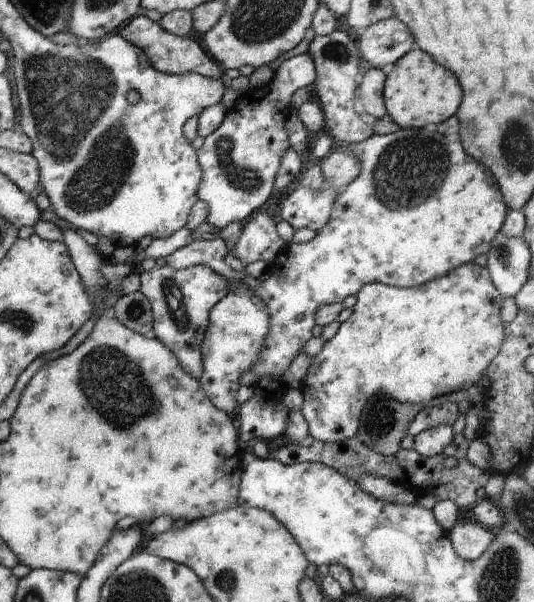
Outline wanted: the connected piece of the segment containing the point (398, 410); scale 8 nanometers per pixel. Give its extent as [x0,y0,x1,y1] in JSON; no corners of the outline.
[356,394,421,456]

